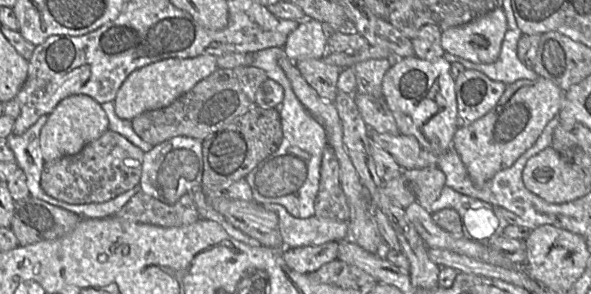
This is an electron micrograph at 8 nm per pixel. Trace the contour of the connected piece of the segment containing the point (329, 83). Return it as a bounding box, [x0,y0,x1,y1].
[294,58,341,103]

